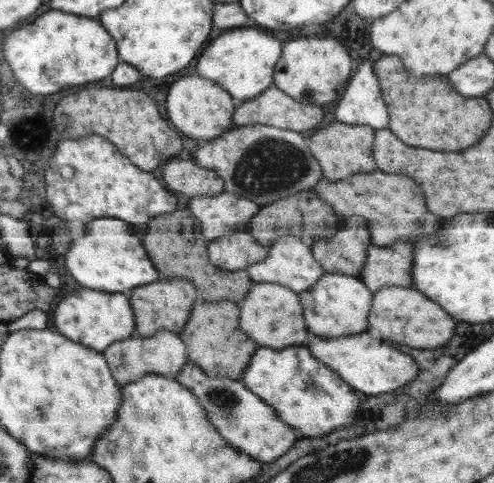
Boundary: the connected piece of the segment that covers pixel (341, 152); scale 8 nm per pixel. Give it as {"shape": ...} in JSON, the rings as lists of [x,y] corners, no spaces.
{"shape":[[[333,121],[327,128],[319,129],[309,137],[309,149],[318,161],[322,177],[328,181],[339,181],[356,173],[371,173],[378,169],[373,157],[375,129],[368,125],[349,125]]]}

